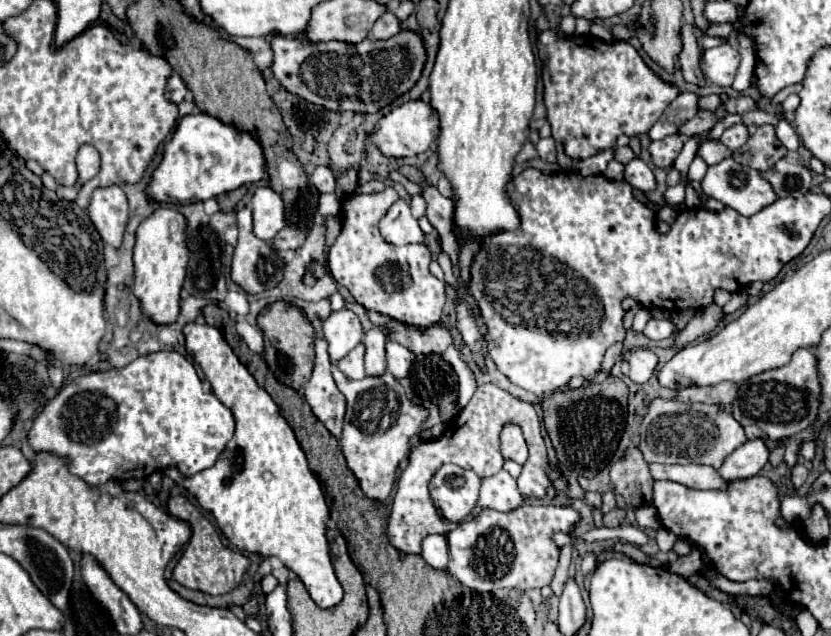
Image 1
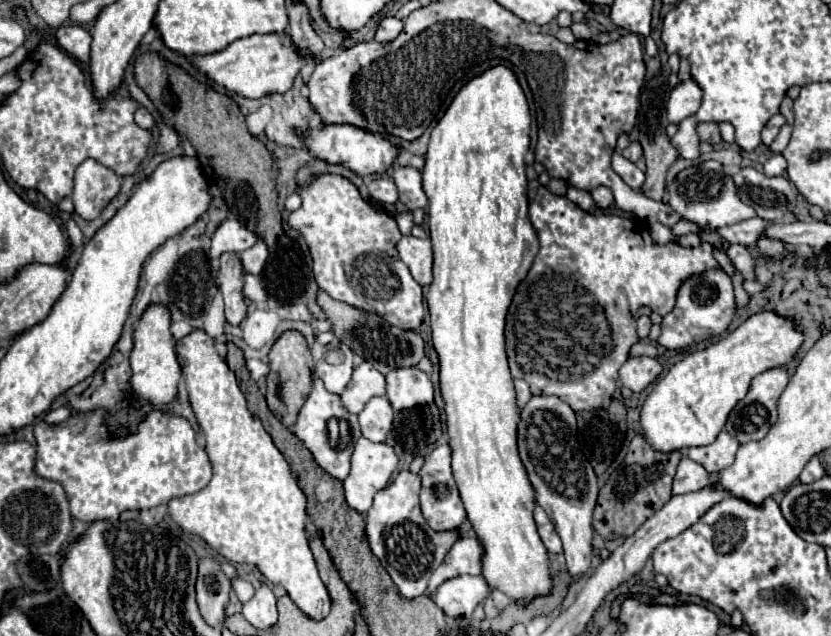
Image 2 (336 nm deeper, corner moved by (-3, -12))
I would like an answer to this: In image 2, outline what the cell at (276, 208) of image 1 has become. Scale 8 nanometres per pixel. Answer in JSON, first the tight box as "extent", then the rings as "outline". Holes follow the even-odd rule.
{"extent":[212,219,260,257],"outline":[[[226,219],[212,237],[212,257],[220,257],[226,251],[242,253],[244,249],[250,249],[260,241],[260,235],[250,231],[242,221],[238,219]]]}

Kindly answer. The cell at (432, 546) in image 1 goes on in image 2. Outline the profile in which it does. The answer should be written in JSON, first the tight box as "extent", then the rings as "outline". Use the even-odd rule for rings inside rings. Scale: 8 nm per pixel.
{"extent":[432,575,490,617],"outline":[[[460,575],[446,579],[436,593],[432,595],[434,603],[450,617],[468,617],[476,609],[476,605],[486,599],[490,593],[490,585],[482,575]]]}

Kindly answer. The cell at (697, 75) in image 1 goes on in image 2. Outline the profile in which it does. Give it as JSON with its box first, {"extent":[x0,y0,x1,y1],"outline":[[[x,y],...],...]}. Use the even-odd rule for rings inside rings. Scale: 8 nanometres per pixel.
{"extent":[696,123,722,145],"outline":[[[698,123],[696,131],[698,131],[698,137],[700,137],[700,141],[712,143],[712,145],[720,143],[720,139],[722,139],[722,137],[720,137],[720,131],[718,131],[718,125],[716,125],[716,123]]]}

